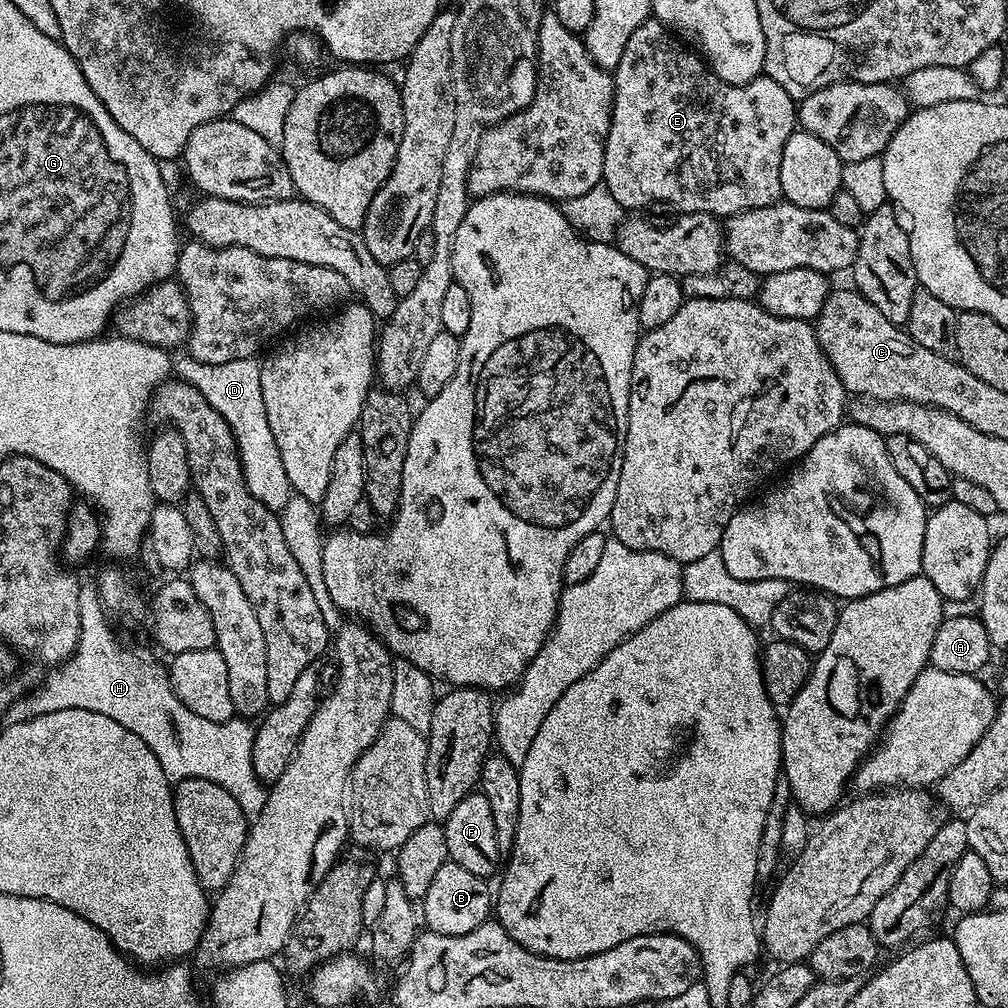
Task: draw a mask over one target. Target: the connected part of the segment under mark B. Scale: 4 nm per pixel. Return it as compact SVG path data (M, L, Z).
M454 863L443 864L430 881L430 890L422 898L422 920L427 931L438 934L470 934L482 926L494 912L494 888L485 877L470 874L463 866Z

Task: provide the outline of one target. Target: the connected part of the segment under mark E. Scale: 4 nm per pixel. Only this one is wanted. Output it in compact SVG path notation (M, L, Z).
M649 18L630 34L630 42L626 42L626 50L622 50L622 62L614 70L616 93L612 103L612 125L606 138L606 154L604 155L603 183L618 198L618 202L625 210L639 208L644 210L648 204L654 202L672 203L681 213L709 212L721 218L736 218L746 211L756 207L766 207L777 203L781 199L782 182L782 150L792 132L798 128L798 104L778 82L774 82L766 75L758 75L745 84L727 84L722 82L710 71L707 63L672 29L666 27L661 20Z

